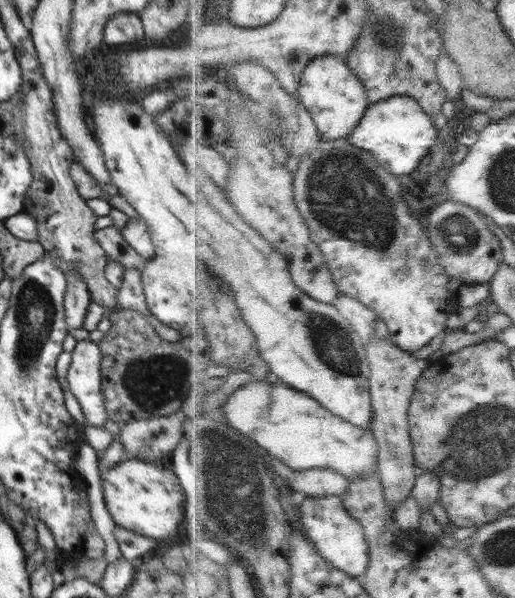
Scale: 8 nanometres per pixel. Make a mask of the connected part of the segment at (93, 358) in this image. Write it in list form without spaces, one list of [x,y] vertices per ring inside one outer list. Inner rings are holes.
[[[90,339],[77,341],[67,371],[69,389],[80,404],[85,424],[104,426],[108,420],[100,382],[100,360],[103,354],[99,343]]]

